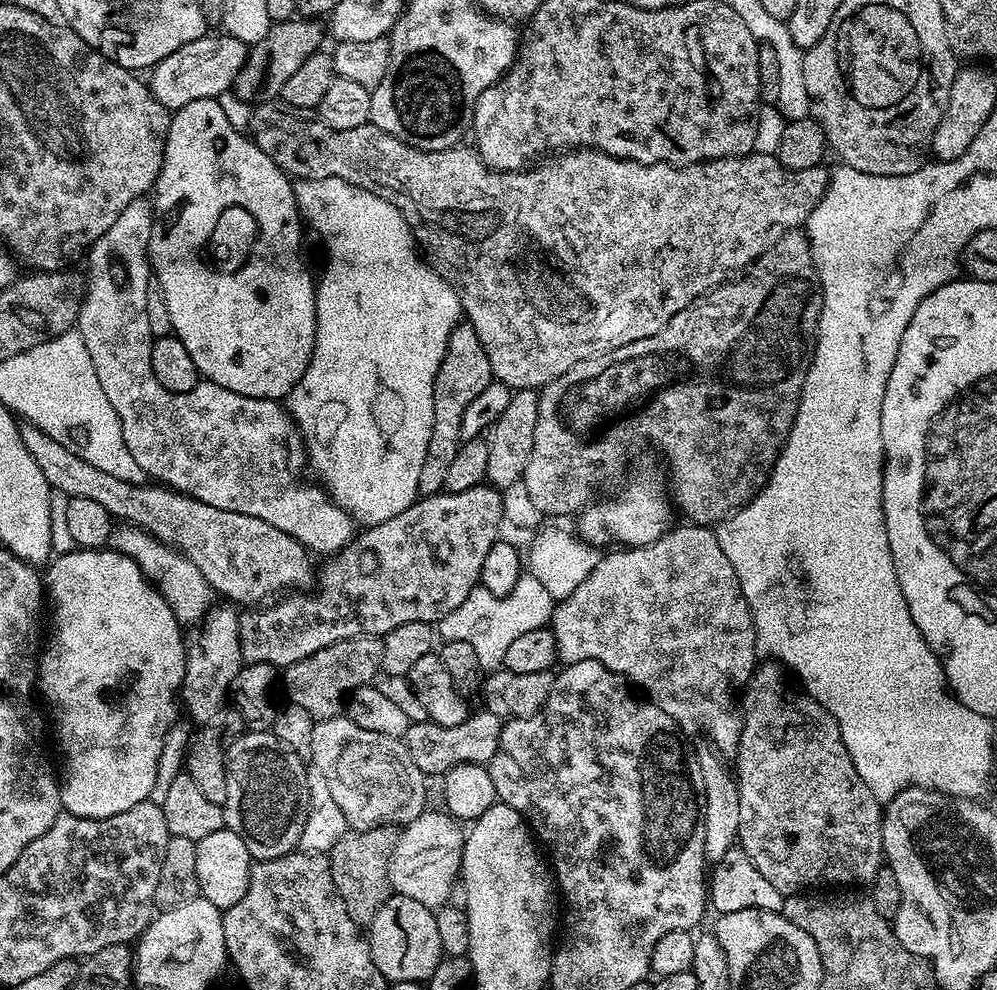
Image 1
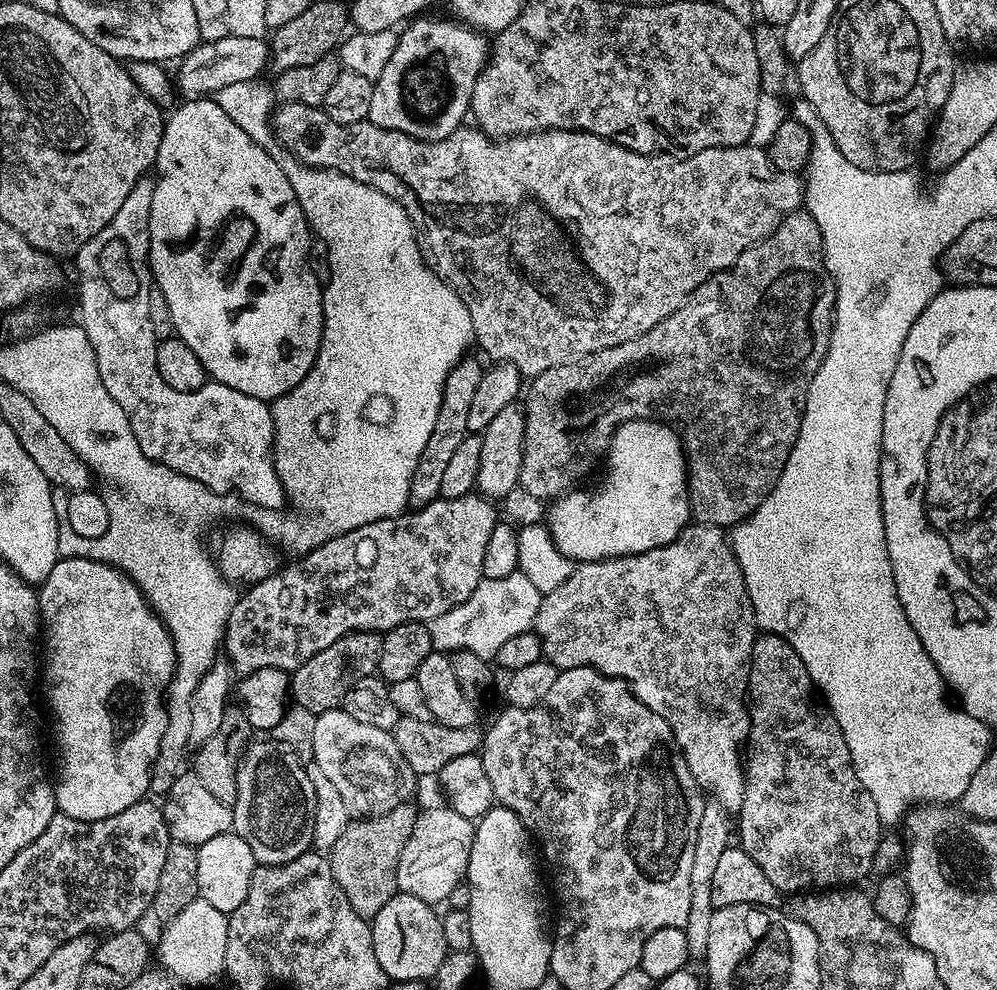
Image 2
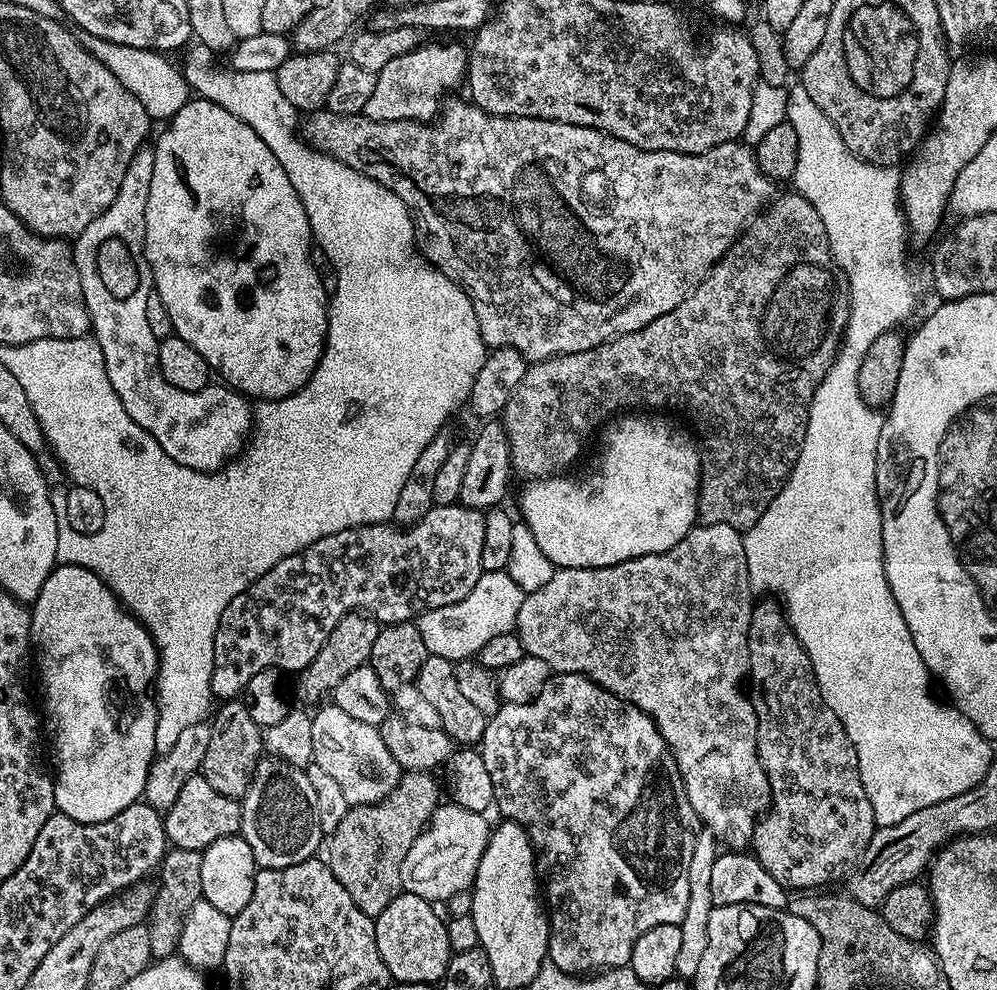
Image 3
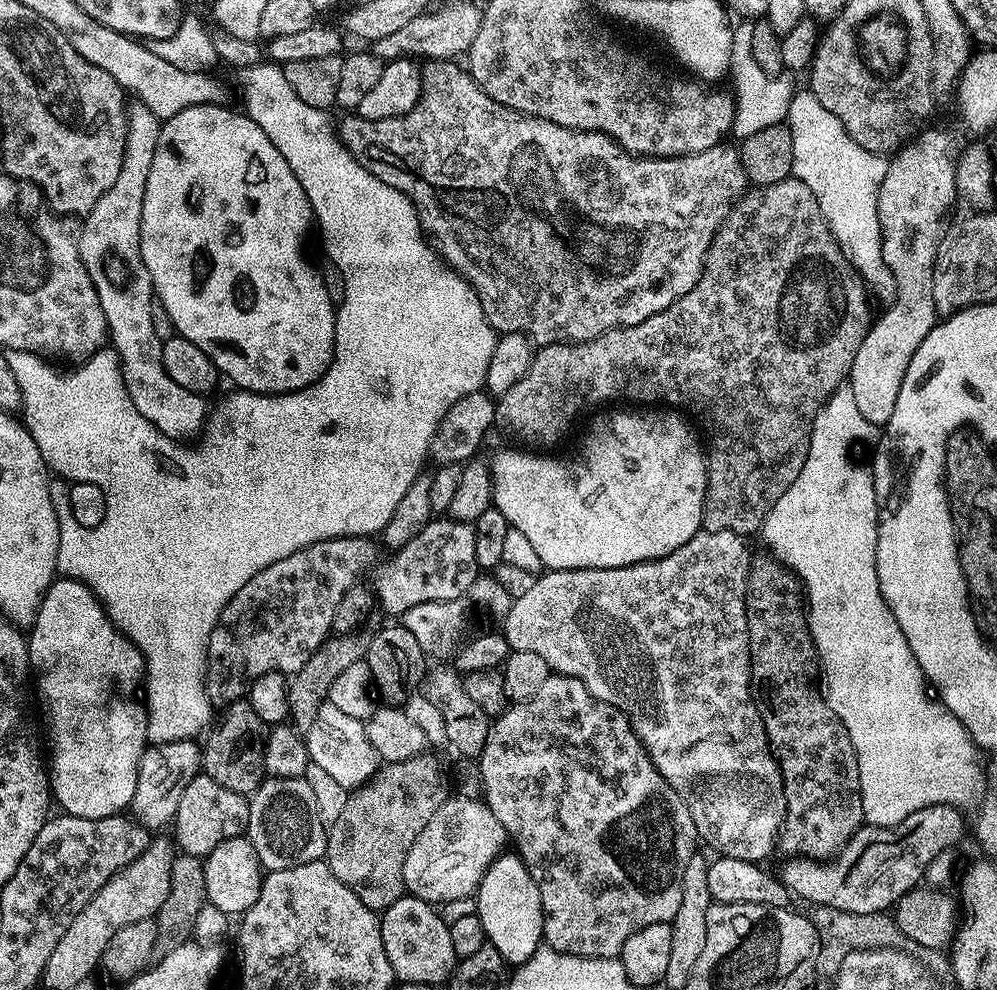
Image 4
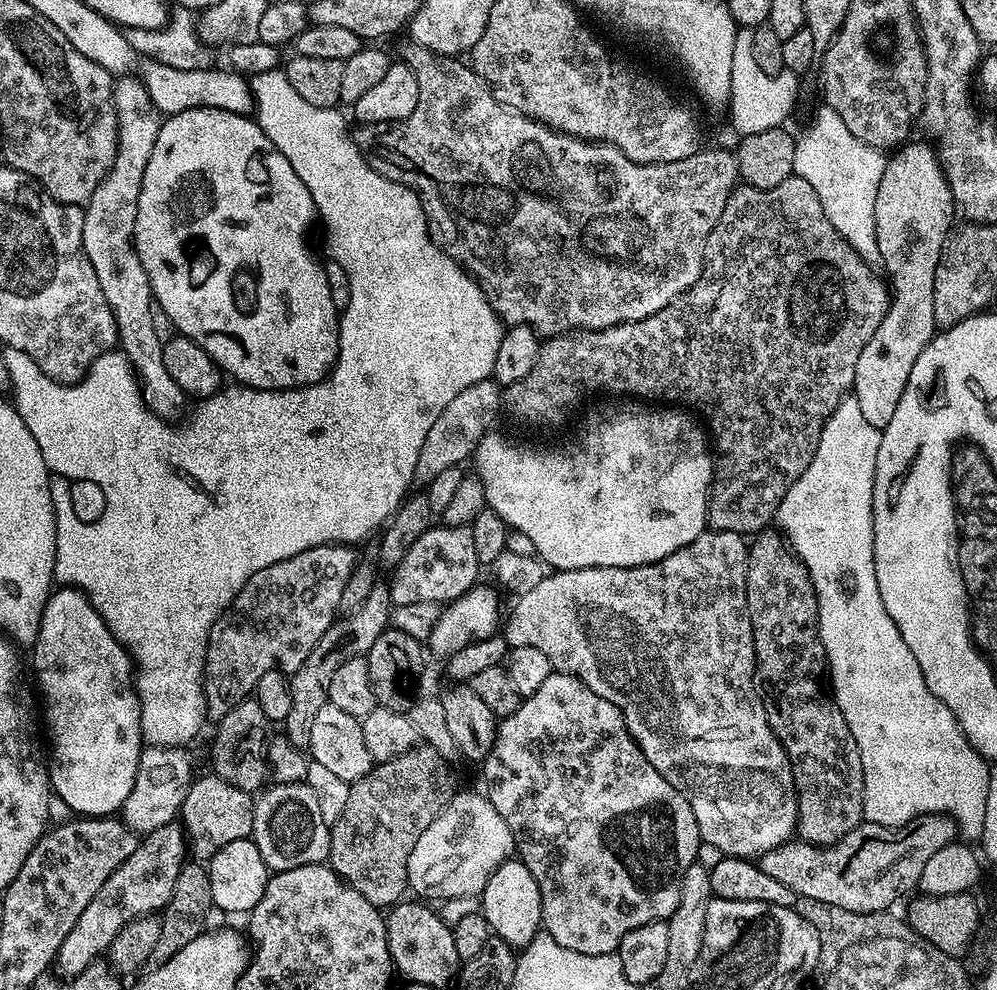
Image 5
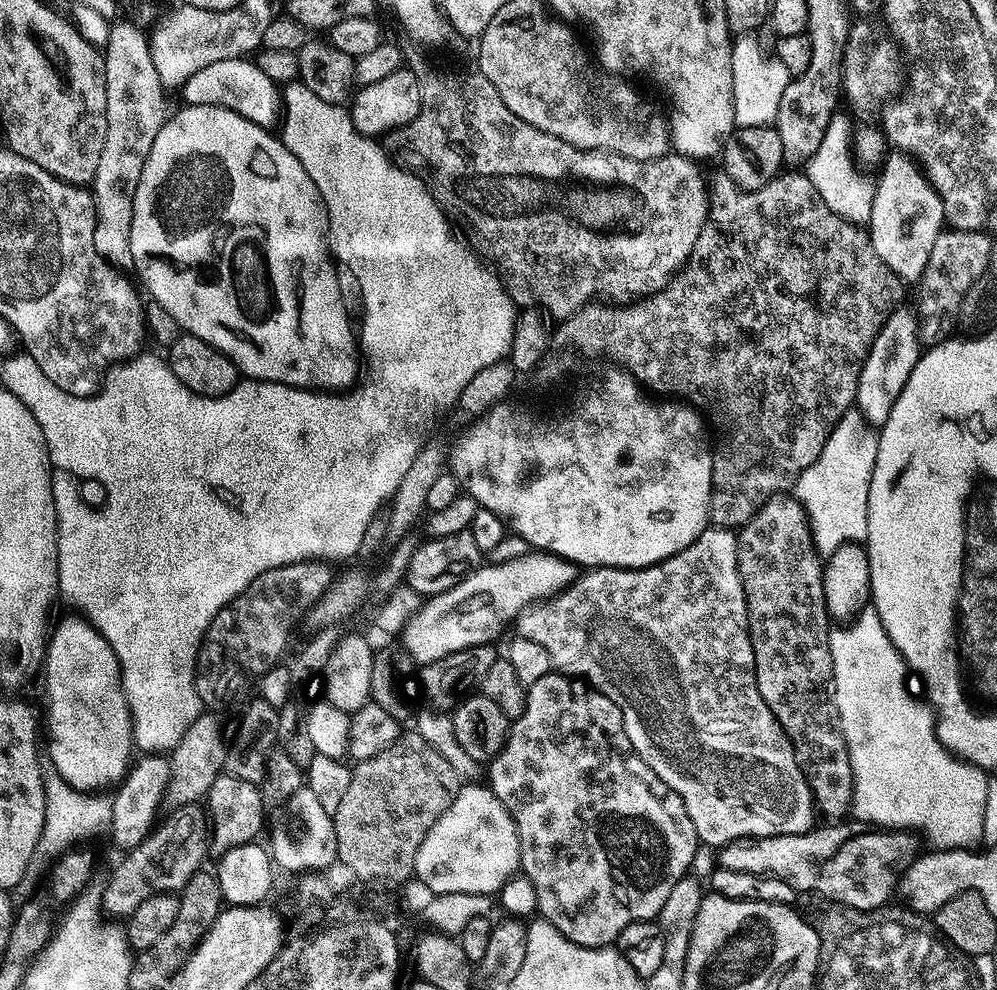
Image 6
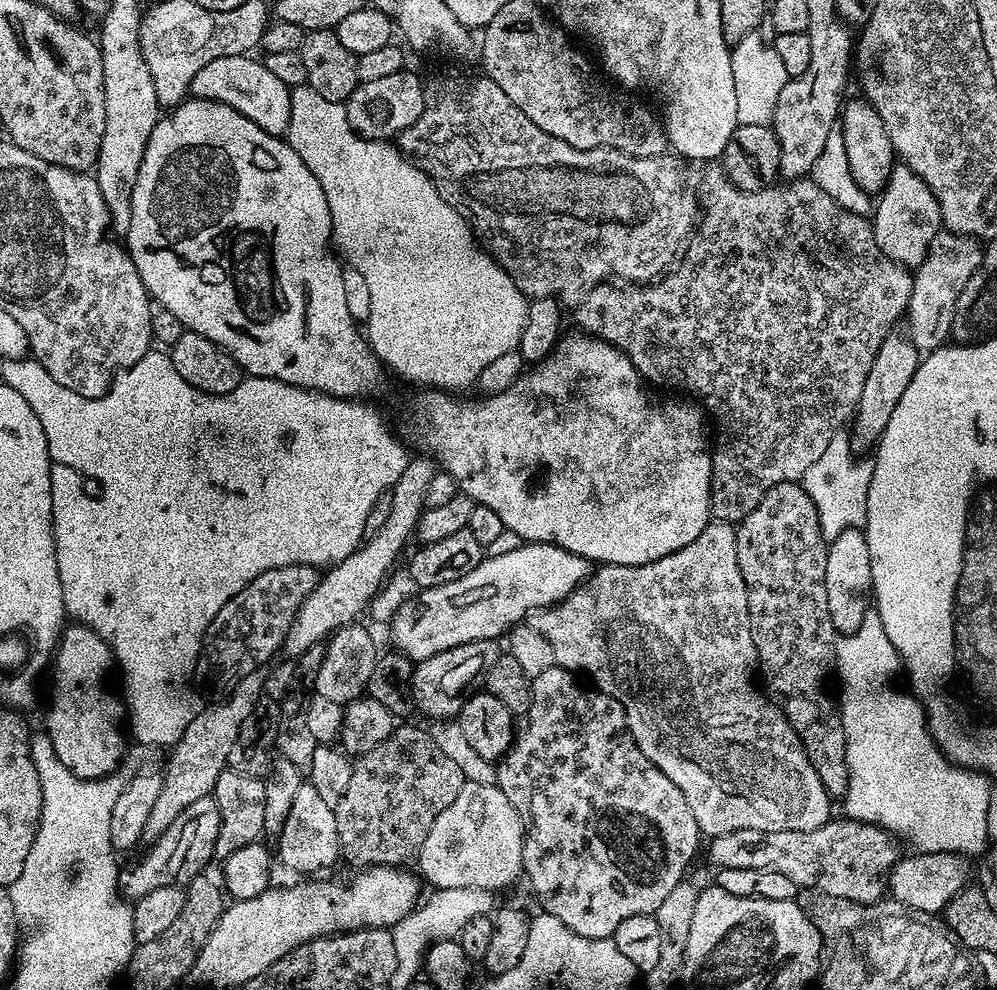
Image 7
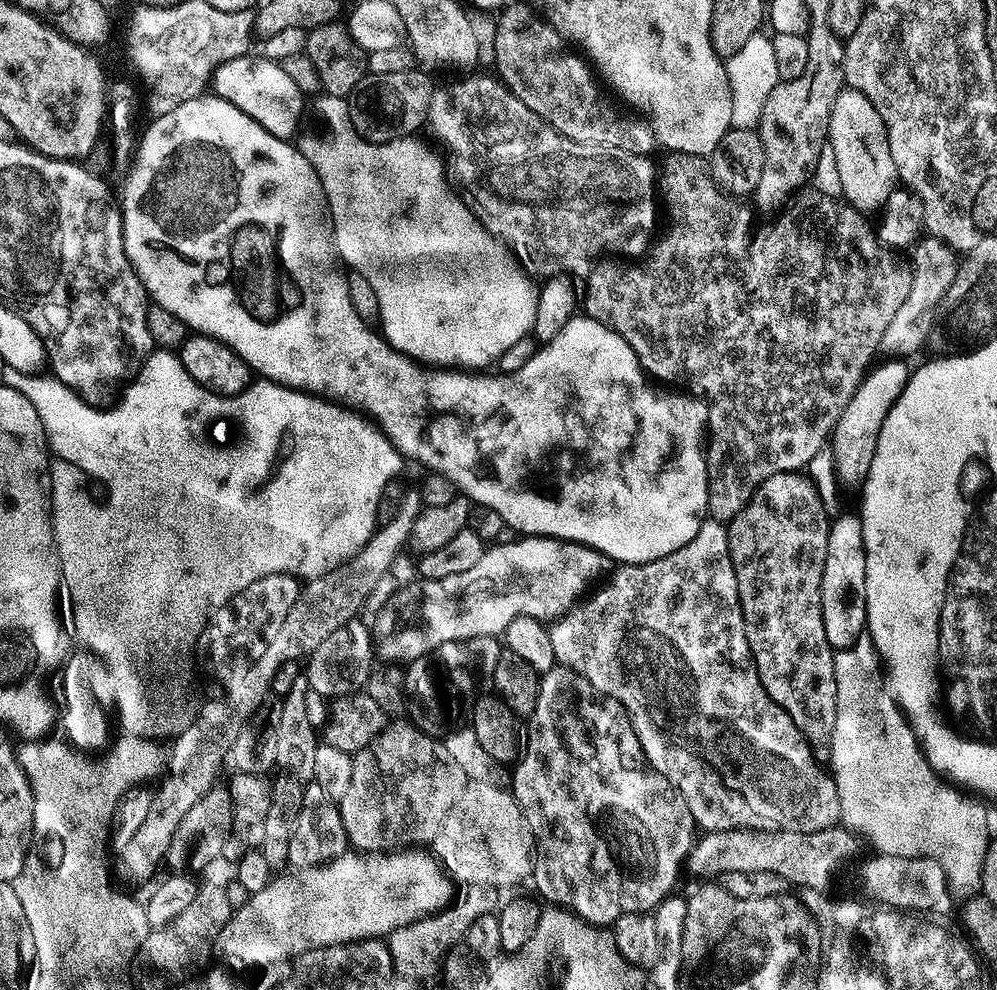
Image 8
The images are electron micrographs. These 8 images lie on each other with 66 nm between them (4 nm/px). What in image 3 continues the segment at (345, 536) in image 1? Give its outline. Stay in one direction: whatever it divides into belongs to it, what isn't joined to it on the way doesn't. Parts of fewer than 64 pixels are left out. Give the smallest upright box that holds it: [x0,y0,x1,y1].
[96,320,254,472]

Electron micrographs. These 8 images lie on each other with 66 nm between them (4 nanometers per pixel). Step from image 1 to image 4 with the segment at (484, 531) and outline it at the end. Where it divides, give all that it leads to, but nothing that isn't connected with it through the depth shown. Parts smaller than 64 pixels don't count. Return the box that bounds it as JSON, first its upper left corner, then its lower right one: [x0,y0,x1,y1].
[206,518,478,710]

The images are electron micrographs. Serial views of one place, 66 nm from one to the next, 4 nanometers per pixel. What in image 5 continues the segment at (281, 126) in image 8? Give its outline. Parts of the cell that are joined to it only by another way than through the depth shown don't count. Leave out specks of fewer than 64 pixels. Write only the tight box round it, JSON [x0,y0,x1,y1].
[138,59,253,117]

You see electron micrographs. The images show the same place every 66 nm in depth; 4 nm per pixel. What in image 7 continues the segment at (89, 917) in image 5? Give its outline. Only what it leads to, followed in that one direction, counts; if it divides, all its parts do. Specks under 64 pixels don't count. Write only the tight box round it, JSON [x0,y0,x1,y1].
[119,794,220,902]

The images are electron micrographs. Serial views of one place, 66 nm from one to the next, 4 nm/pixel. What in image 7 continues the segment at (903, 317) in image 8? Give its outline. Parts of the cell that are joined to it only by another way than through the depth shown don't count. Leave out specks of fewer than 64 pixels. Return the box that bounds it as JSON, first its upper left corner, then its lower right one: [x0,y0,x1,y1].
[906,230,981,350]

